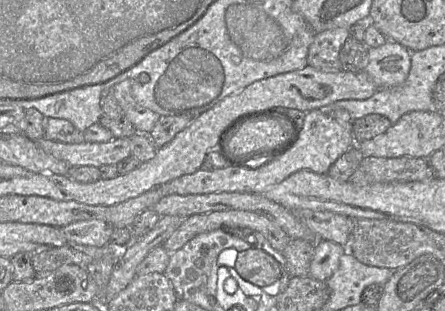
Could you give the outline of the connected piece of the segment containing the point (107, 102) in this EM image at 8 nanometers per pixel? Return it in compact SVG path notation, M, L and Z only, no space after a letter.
M113 88L102 92L100 107L102 115L99 123L107 128L114 138L131 137L135 134L136 129L118 105Z

